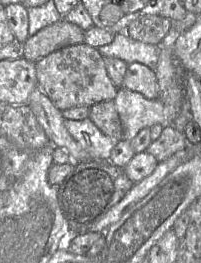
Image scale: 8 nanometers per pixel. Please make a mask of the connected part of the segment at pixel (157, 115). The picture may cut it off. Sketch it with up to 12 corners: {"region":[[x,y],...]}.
{"region":[[120,87],[114,102],[122,139],[171,125],[160,99]]}

